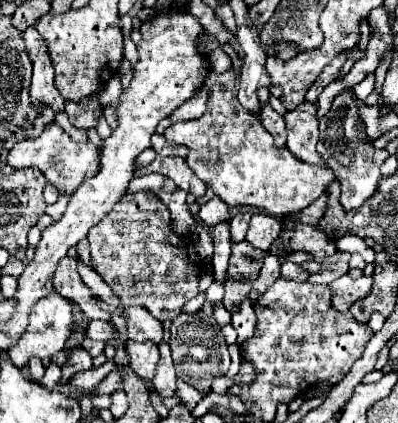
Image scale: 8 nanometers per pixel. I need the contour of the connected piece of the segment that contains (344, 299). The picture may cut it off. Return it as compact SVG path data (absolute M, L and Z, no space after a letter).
M342 275L336 281L330 283L330 291L332 291L332 307L336 311L348 311L352 303L356 303L358 299L364 299L370 293L372 287L372 277L362 275L360 279L352 279L350 275Z

